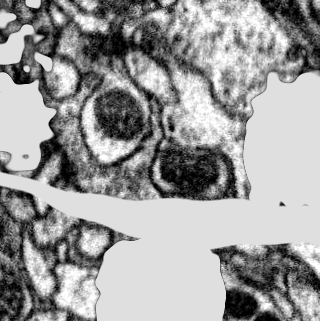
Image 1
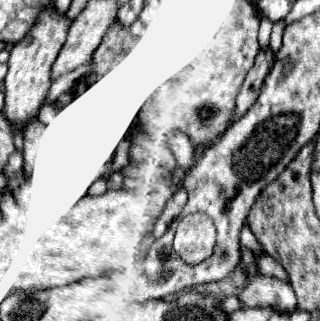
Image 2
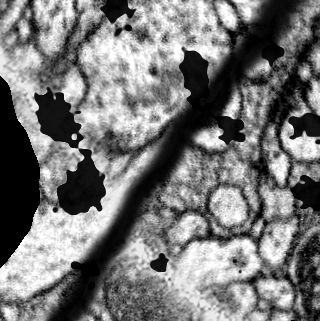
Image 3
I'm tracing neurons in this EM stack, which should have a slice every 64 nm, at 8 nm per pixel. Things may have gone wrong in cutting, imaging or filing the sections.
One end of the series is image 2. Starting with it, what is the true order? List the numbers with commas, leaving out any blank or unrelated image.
2, 3, 1

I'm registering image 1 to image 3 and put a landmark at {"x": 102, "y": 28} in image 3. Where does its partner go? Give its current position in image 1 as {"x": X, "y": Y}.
{"x": 276, "y": 19}

